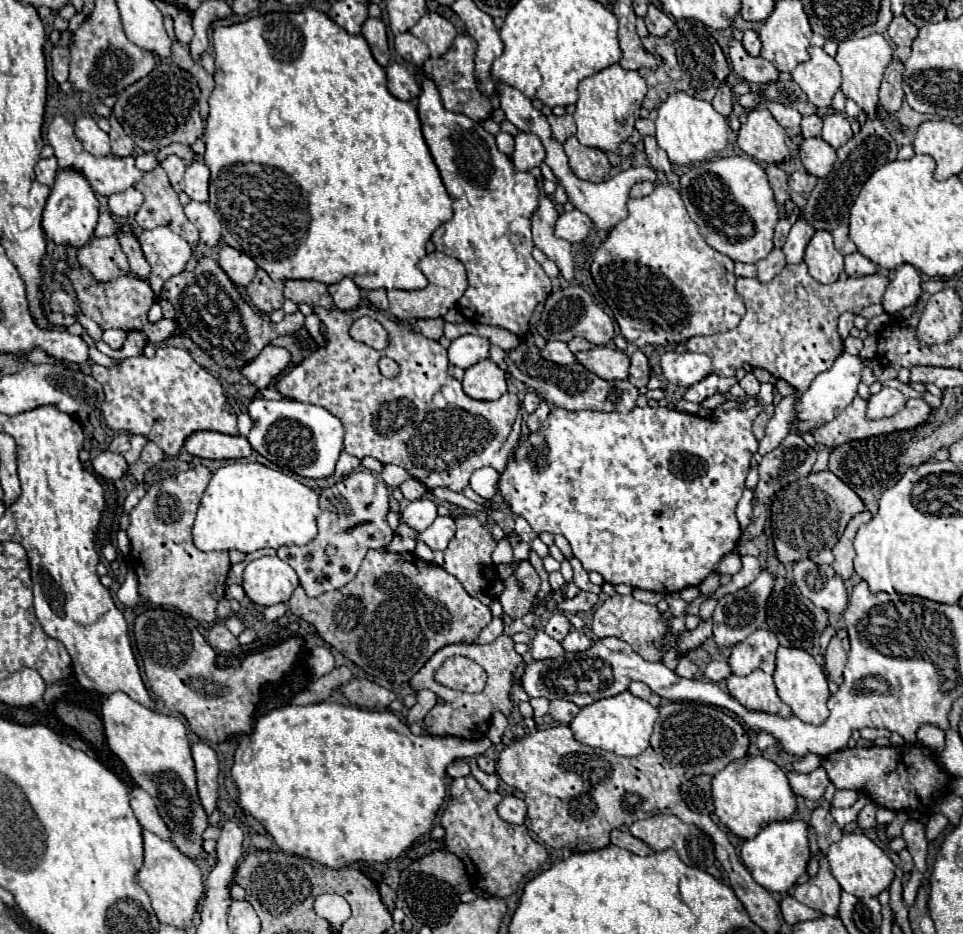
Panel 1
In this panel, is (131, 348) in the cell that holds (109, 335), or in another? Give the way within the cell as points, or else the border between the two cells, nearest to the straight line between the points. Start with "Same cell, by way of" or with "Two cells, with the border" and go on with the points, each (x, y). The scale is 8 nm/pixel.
Two cells, with the border (101, 339), (106, 344), (108, 344), (110, 348), (117, 350), (120, 349), (125, 343), (127, 339), (127, 333)

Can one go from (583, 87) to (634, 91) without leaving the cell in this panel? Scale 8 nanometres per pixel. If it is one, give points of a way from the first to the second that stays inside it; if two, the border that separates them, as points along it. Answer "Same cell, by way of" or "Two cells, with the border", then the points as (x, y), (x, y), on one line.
Same cell, by way of (600, 112), (616, 101), (632, 96)

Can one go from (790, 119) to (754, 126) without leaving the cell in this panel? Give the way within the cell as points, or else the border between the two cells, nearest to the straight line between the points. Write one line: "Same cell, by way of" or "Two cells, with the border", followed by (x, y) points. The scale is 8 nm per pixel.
Two cells, with the border (758, 107), (759, 109), (768, 109), (772, 113), (774, 120), (784, 129), (789, 140)

